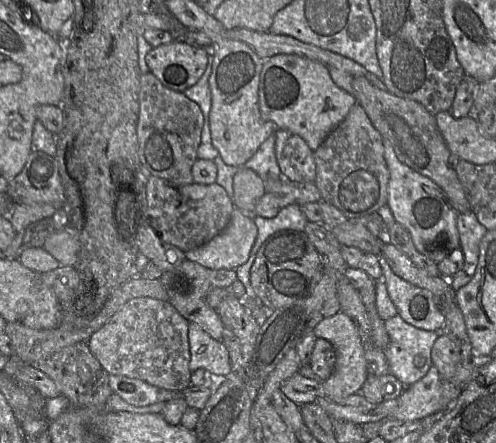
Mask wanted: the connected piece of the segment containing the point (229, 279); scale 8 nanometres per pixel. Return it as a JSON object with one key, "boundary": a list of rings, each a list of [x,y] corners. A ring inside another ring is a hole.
{"boundary":[[[185,259],[170,271],[162,272],[160,276],[168,294],[171,305],[189,322],[199,325],[216,340],[222,340],[224,326],[216,309],[206,302],[206,296],[214,288],[228,288],[237,280],[235,269],[210,269]]]}

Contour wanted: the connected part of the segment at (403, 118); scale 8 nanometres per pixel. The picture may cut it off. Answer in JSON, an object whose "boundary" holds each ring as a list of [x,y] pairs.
{"boundary":[[[364,76],[352,78],[354,96],[373,126],[387,139],[398,160],[435,182],[447,195],[458,213],[471,211],[471,206],[455,169],[449,163],[451,151],[437,126],[435,116],[417,101],[398,97],[374,86]]]}

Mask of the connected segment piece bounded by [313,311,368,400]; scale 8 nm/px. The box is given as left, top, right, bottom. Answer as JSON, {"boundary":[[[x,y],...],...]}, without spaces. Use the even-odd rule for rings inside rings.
{"boundary":[[[339,311],[333,316],[322,319],[313,330],[317,338],[323,338],[331,342],[336,352],[336,364],[334,371],[323,381],[323,395],[332,400],[340,400],[351,394],[360,393],[367,380],[367,365],[365,359],[365,346],[358,333],[353,320]]]}

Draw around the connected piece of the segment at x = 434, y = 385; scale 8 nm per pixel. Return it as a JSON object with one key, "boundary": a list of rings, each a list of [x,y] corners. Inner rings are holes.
{"boundary":[[[432,365],[426,375],[404,388],[396,410],[388,417],[399,420],[431,419],[443,412],[440,402],[441,377]]]}

